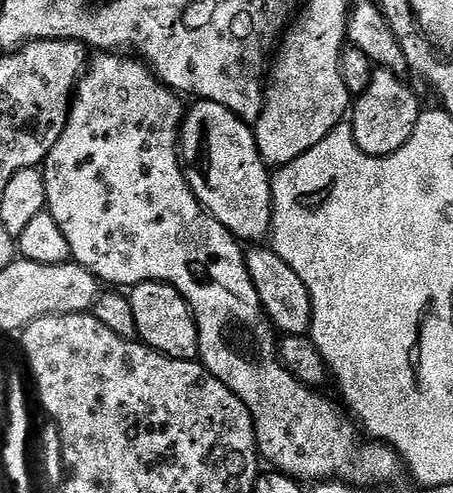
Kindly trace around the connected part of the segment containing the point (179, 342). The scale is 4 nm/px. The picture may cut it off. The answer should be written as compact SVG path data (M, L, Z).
M142 281L133 284L128 302L134 315L136 337L148 348L156 349L175 361L194 361L199 358L200 344L196 320L188 300L173 285L166 285L162 281Z

